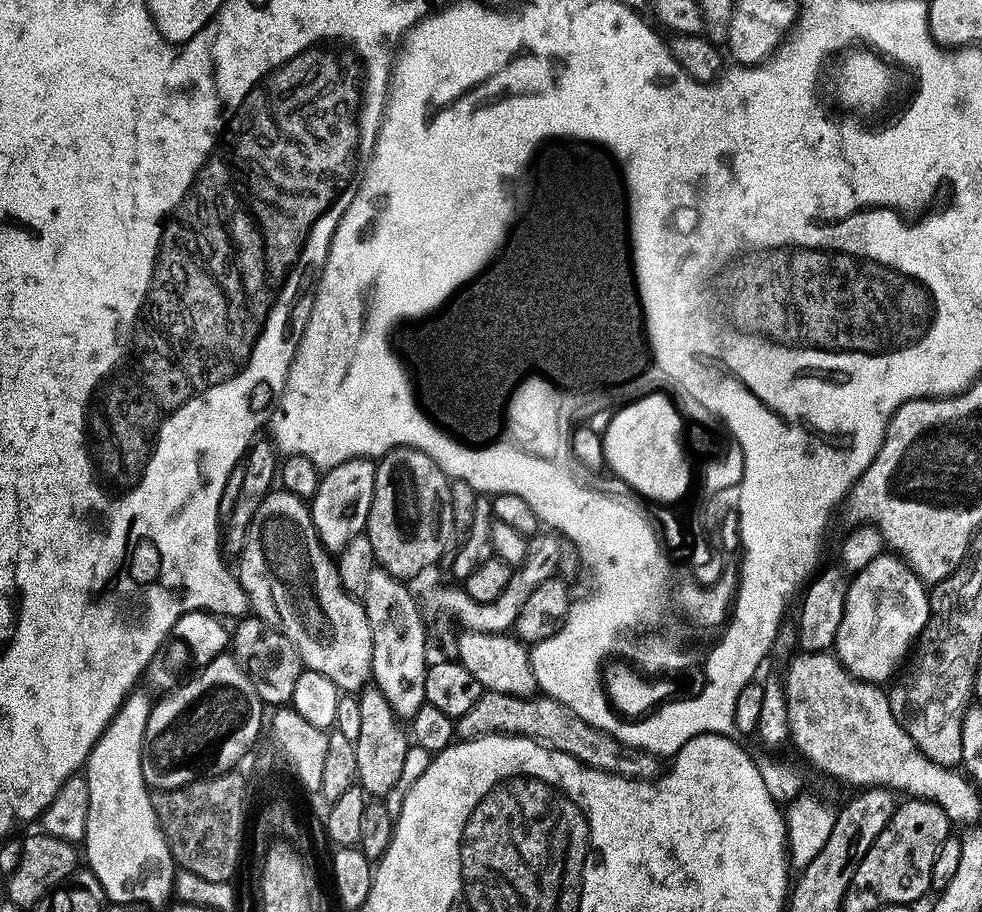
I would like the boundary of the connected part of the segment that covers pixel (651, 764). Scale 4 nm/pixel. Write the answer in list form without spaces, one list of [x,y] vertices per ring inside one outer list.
[[[481,691],[478,702],[466,710],[466,714],[455,717],[454,736],[456,740],[477,740],[480,736],[521,736],[533,740],[535,744],[546,746],[555,752],[570,754],[587,768],[599,772],[609,772],[615,776],[625,776],[628,780],[655,780],[661,775],[661,761],[641,748],[631,748],[610,734],[582,722],[570,706],[562,706],[554,698],[537,694],[535,696],[515,696],[501,692]]]

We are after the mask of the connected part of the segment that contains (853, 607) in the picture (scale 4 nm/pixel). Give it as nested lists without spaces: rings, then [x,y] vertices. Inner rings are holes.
[[[895,554],[874,558],[866,570],[851,577],[845,598],[845,612],[834,645],[836,659],[850,675],[857,676],[859,680],[891,681],[901,667],[900,659],[909,655],[926,626],[929,595],[924,581],[918,578],[905,560]]]

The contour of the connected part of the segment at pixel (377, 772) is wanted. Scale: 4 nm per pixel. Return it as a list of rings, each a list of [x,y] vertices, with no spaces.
[[[375,686],[365,687],[363,691],[359,693],[358,699],[360,699],[360,701],[358,701],[356,704],[356,716],[358,719],[360,719],[360,721],[358,721],[356,724],[356,732],[354,731],[354,743],[356,745],[356,779],[358,781],[359,787],[363,788],[369,797],[384,798],[386,797],[384,795],[386,795],[387,792],[392,792],[395,790],[396,783],[398,783],[399,780],[404,776],[404,767],[406,767],[408,764],[408,744],[410,748],[410,740],[406,735],[405,725],[404,728],[402,725],[400,725],[403,724],[401,717],[394,714],[394,710],[390,706],[390,702],[386,702],[386,694],[382,694],[382,690],[380,688]]]

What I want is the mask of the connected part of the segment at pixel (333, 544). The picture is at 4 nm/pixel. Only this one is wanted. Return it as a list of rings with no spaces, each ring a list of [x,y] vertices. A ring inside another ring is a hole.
[[[362,456],[329,468],[326,474],[321,475],[320,485],[311,498],[310,507],[312,509],[312,521],[316,527],[316,532],[320,535],[320,543],[328,549],[329,553],[339,554],[343,552],[344,547],[350,542],[350,538],[361,535],[367,529],[370,502],[373,501],[374,496],[375,477],[375,463],[371,459]]]

